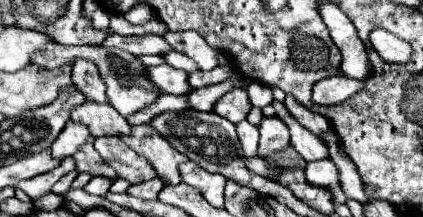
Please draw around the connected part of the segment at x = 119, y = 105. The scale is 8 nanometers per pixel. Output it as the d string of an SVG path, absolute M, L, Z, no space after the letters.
M48 45L40 53L36 53L32 61L38 67L54 69L54 67L62 67L62 65L72 65L72 61L76 61L76 59L88 59L88 61L96 63L96 67L100 71L100 77L106 83L108 91L116 93L116 99L110 99L110 105L124 117L132 115L134 111L142 109L144 105L150 105L160 95L158 89L146 79L146 67L132 53L122 51L122 49L110 51L110 49L104 49L104 47L66 47L66 45L56 45L52 55L50 55L50 45Z

